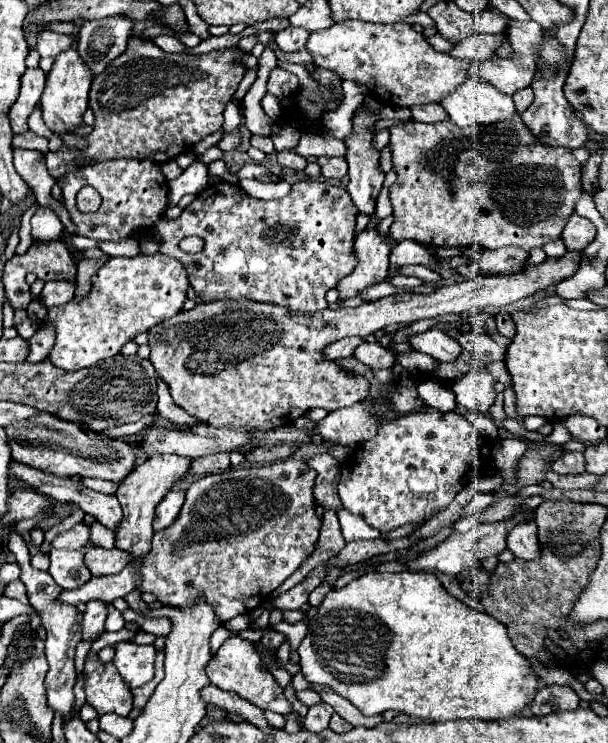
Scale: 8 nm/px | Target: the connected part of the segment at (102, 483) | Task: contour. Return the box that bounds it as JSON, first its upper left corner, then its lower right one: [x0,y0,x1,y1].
[83,478,119,494]

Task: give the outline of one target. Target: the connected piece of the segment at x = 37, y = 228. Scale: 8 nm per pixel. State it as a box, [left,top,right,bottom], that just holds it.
[31,208,63,242]

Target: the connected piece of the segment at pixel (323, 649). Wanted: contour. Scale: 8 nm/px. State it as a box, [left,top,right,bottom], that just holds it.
[299,572,541,722]

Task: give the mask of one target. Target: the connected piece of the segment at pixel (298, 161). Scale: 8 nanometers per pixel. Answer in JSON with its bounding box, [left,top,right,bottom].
[277,148,307,170]

